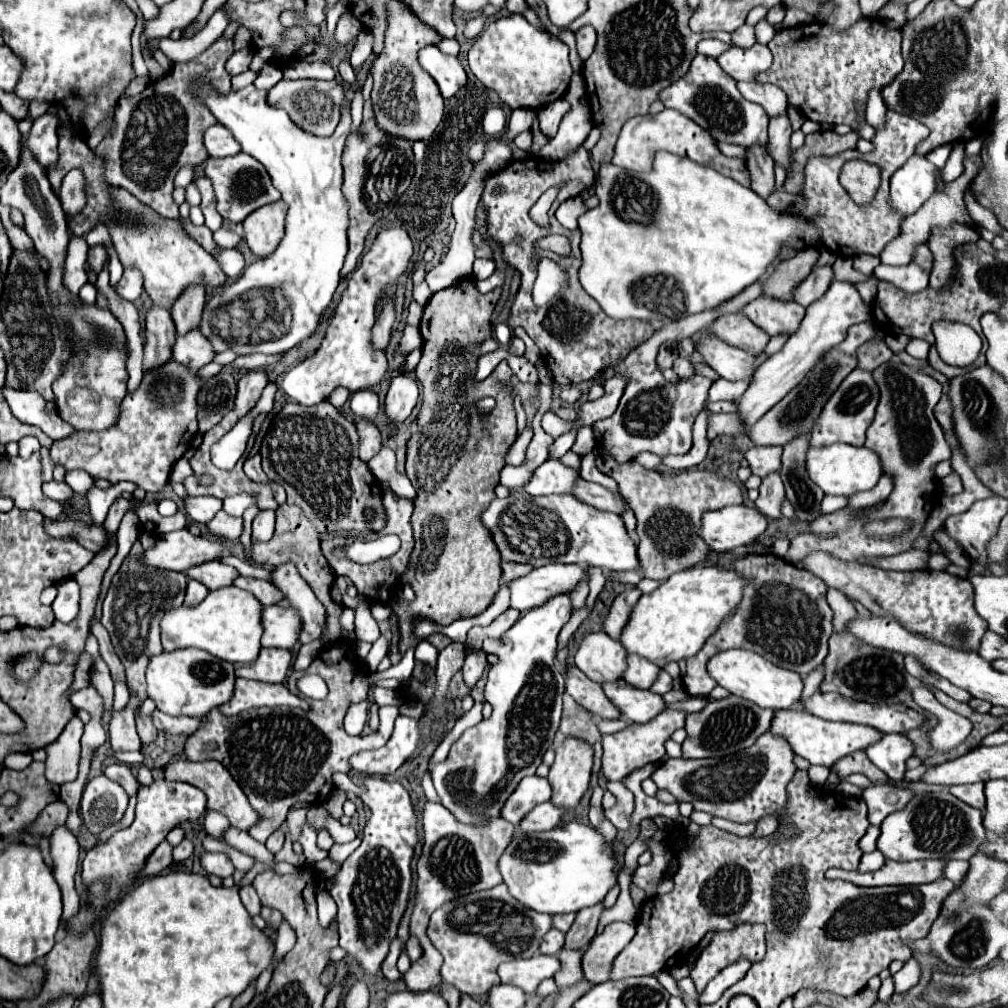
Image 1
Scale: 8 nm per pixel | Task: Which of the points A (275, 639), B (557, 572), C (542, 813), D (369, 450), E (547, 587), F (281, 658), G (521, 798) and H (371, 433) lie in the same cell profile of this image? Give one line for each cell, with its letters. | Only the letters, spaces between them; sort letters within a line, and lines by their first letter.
A
B E
C
D H
F
G

